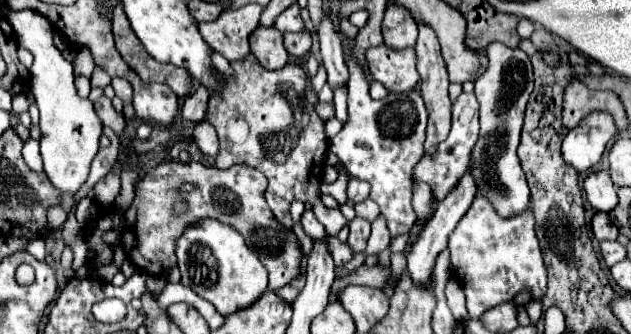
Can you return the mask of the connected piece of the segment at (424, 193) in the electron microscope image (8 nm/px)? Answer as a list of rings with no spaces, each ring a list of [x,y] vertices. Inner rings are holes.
[[[415,180],[415,188],[413,188],[413,208],[417,212],[419,218],[429,218],[431,216],[431,200],[433,200],[433,194],[431,194],[431,188],[421,182],[421,180]]]

